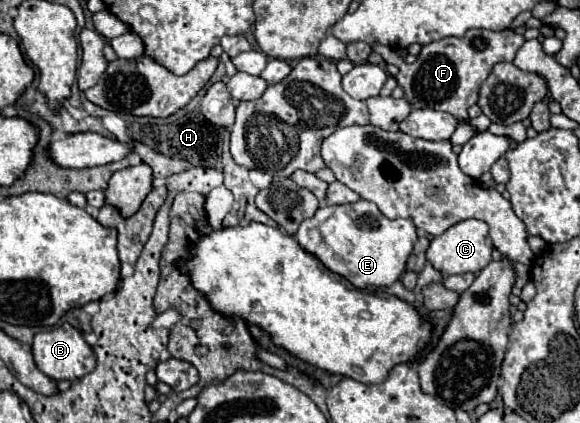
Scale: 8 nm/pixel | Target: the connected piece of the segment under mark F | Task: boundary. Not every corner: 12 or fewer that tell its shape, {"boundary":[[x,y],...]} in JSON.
{"boundary":[[469,29],[423,45],[397,83],[413,107],[469,119],[525,37]]}

